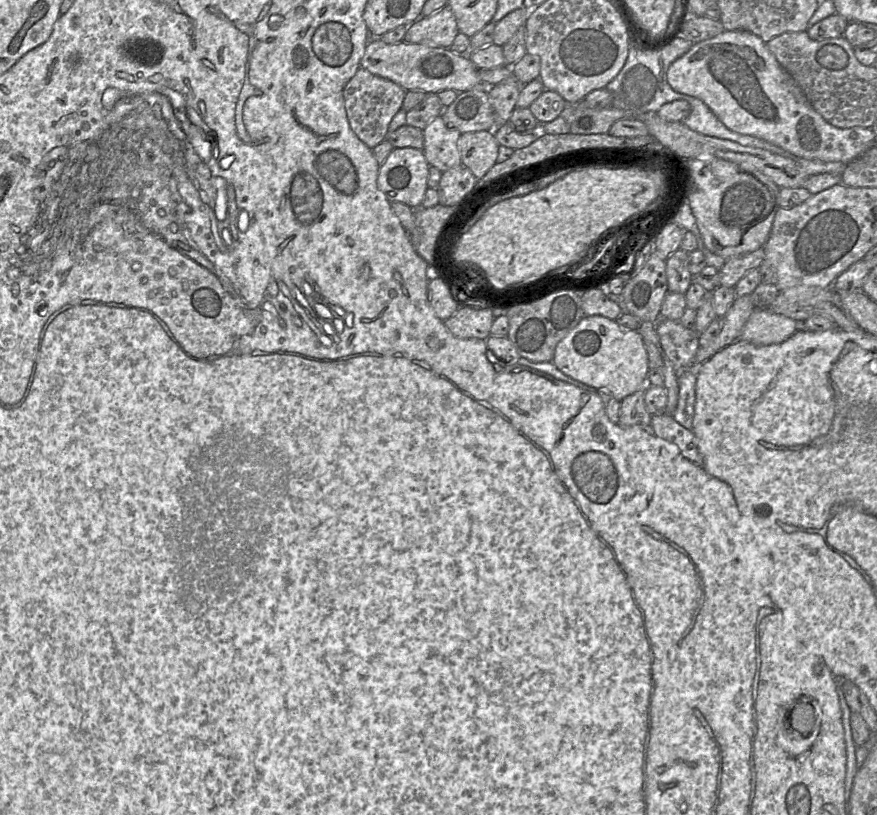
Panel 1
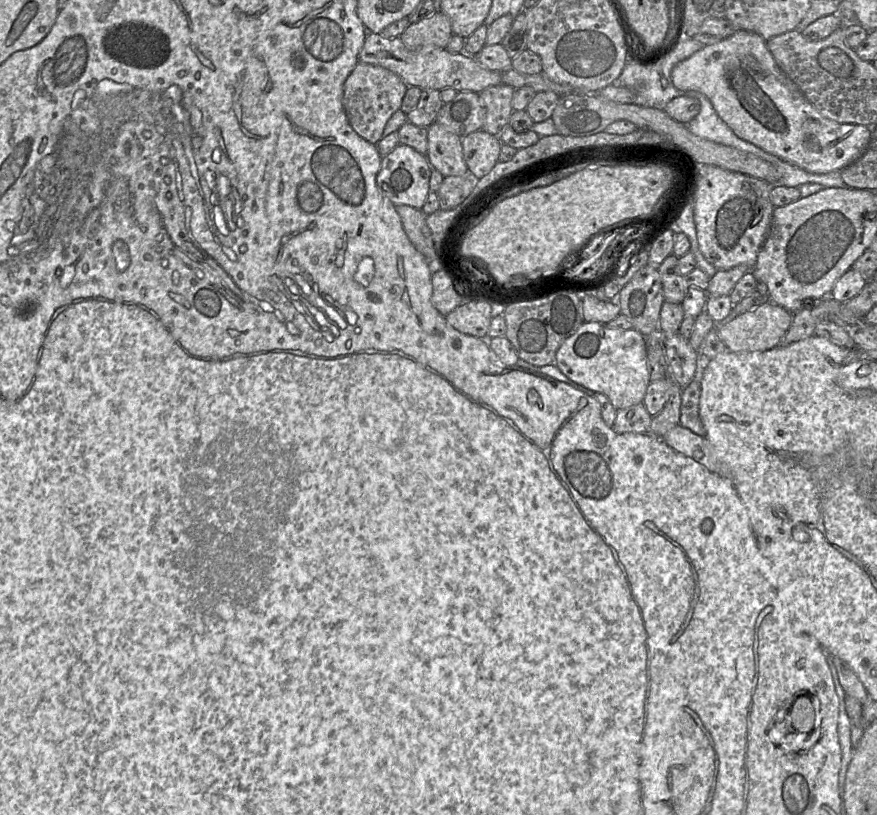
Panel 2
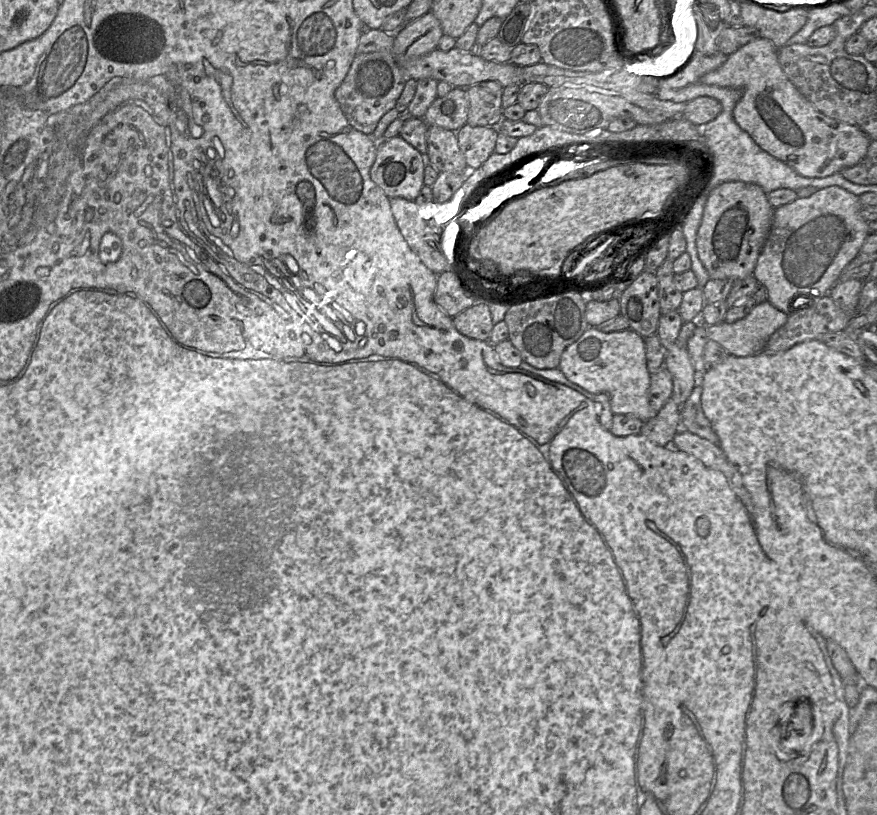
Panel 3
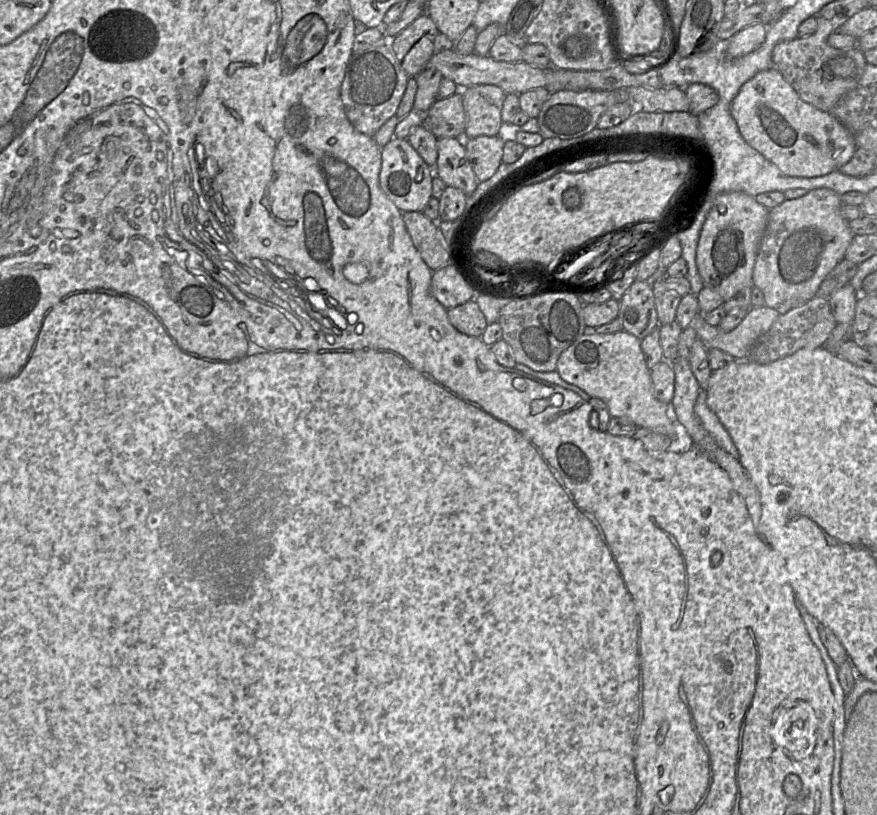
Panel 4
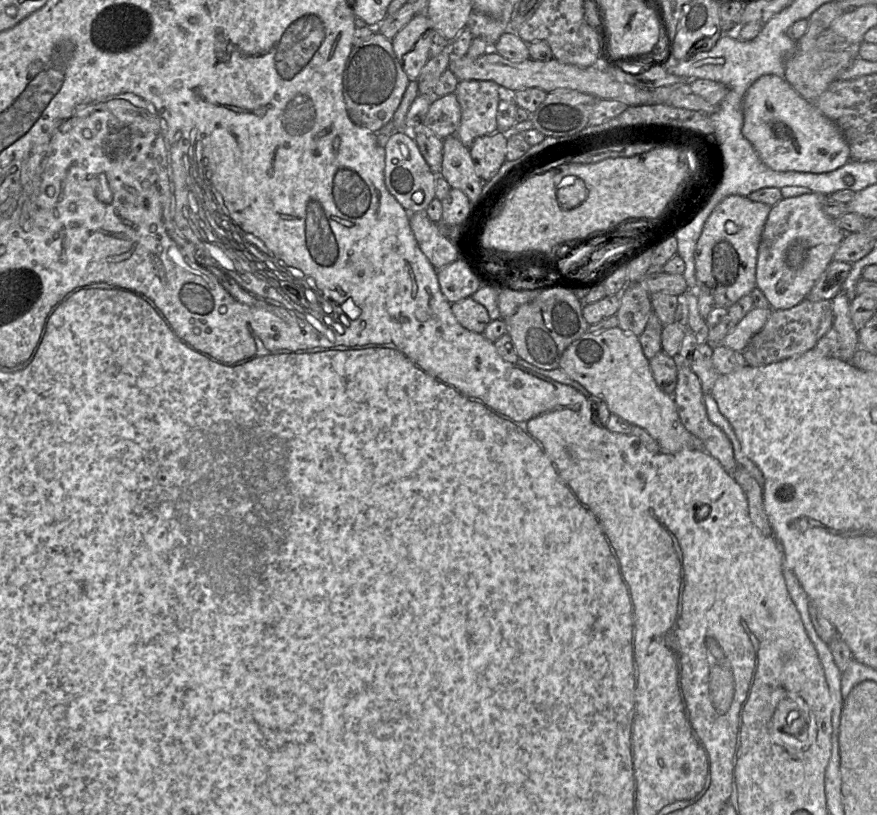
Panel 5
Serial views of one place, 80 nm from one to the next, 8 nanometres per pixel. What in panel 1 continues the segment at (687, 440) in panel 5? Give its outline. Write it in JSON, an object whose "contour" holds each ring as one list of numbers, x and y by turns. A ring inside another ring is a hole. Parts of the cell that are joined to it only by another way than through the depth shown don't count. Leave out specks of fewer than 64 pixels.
{"contour":[[600,315,583,317,558,343,552,361,565,375,610,393,618,401,643,389,650,369,639,332,623,330,616,321]]}

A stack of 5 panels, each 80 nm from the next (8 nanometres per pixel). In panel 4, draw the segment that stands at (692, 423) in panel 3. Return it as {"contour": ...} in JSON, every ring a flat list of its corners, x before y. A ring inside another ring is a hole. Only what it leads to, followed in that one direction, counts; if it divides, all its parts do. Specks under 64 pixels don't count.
{"contour":[[700,389,694,406,696,415,699,417,703,427,713,437,719,447,738,459,739,451,736,445,717,415,708,407,706,399,706,390]]}

